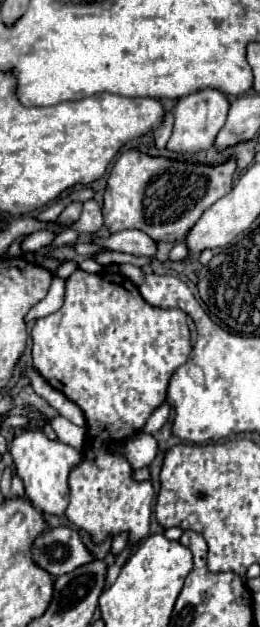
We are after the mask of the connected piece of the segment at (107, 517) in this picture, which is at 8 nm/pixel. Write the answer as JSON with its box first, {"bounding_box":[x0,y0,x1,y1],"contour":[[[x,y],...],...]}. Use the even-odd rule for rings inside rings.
{"bounding_box":[33,271,191,545],"contour":[[[73,271],[69,281],[69,295],[59,311],[35,321],[33,365],[35,371],[67,399],[77,403],[87,417],[87,437],[81,453],[81,463],[69,473],[69,507],[67,519],[87,531],[93,543],[103,543],[107,537],[127,533],[129,545],[139,545],[149,535],[151,501],[155,489],[151,481],[135,481],[133,467],[123,453],[113,451],[121,441],[133,437],[149,419],[149,415],[165,401],[167,385],[177,367],[181,367],[191,353],[191,333],[187,327],[187,313],[181,309],[155,309],[141,295],[127,277]]]}

